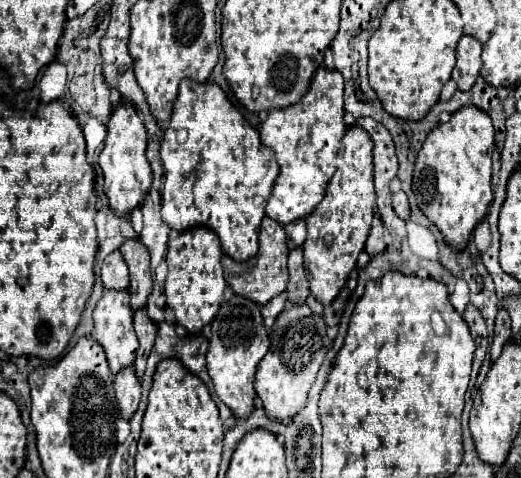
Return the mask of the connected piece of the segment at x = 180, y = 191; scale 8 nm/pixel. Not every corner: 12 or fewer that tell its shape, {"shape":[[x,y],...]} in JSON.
{"shape":[[180,83],[162,219],[258,253],[280,167],[216,83]]}

